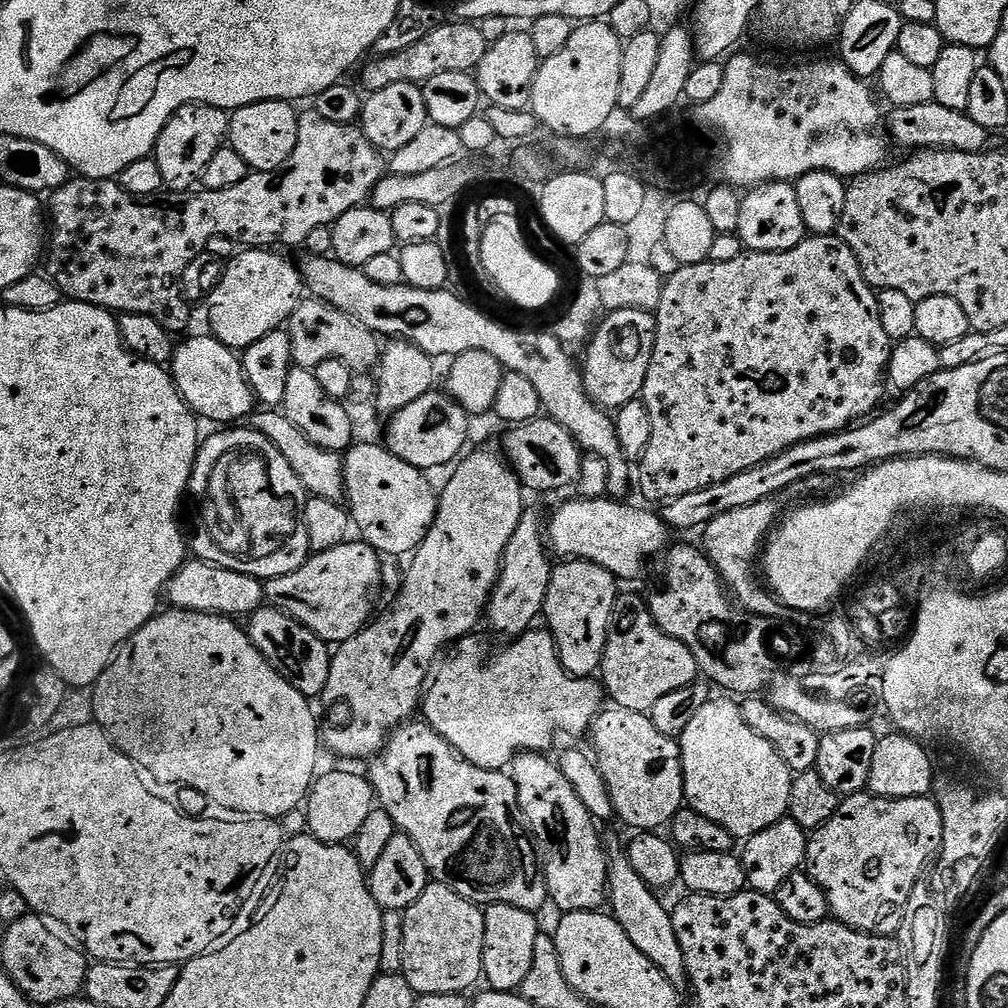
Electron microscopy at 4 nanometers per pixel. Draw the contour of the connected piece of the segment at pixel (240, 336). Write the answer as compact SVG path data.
M249 247L247 250L240 250L233 260L227 261L222 282L213 290L206 301L208 307L208 324L211 335L215 336L218 342L233 350L247 350L251 344L266 338L266 334L283 329L288 324L294 310L302 299L302 272L296 268L284 256L279 256L279 251L268 248Z

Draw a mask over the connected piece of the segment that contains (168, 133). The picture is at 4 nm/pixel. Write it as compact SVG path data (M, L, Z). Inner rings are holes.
M187 104L166 122L154 149L158 170L162 170L165 189L187 192L201 183L210 158L225 147L228 138L229 113L209 104Z

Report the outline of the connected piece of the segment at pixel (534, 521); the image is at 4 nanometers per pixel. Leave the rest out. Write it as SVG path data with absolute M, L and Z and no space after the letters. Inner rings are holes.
M532 506L525 507L518 522L518 530L514 530L514 538L510 538L506 546L504 558L500 561L500 577L488 600L486 613L486 624L488 620L489 626L500 636L522 636L535 625L532 623L536 619L541 619L554 567L554 560L546 543L545 528L545 513L540 513Z

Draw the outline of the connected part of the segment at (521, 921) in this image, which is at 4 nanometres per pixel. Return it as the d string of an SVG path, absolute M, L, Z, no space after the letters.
M489 904L483 909L484 945L482 946L483 979L488 980L487 987L494 992L516 992L530 966L534 962L534 942L542 935L542 928L536 919L537 913L518 910L518 906Z

